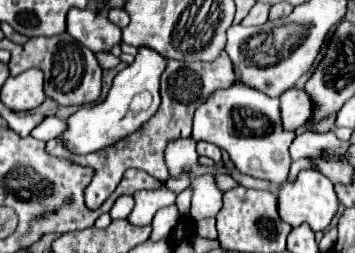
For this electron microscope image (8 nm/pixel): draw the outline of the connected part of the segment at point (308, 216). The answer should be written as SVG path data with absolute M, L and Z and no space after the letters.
M301 170L295 182L285 182L279 190L279 216L281 220L285 220L287 224L301 226L301 224L309 224L313 232L325 232L333 220L333 216L337 214L339 208L339 200L337 194L333 190L333 184L327 176L319 174L317 170Z

